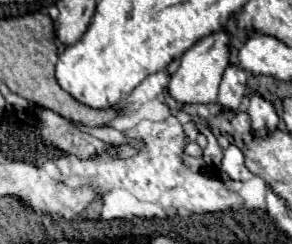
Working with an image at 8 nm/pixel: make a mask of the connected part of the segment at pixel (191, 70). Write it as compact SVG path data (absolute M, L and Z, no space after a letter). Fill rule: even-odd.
M214 32L214 34L198 40L192 48L188 48L182 54L180 68L172 74L172 80L168 84L168 94L180 106L216 102L218 84L222 80L222 74L224 74L226 66L228 66L228 34L226 32Z

